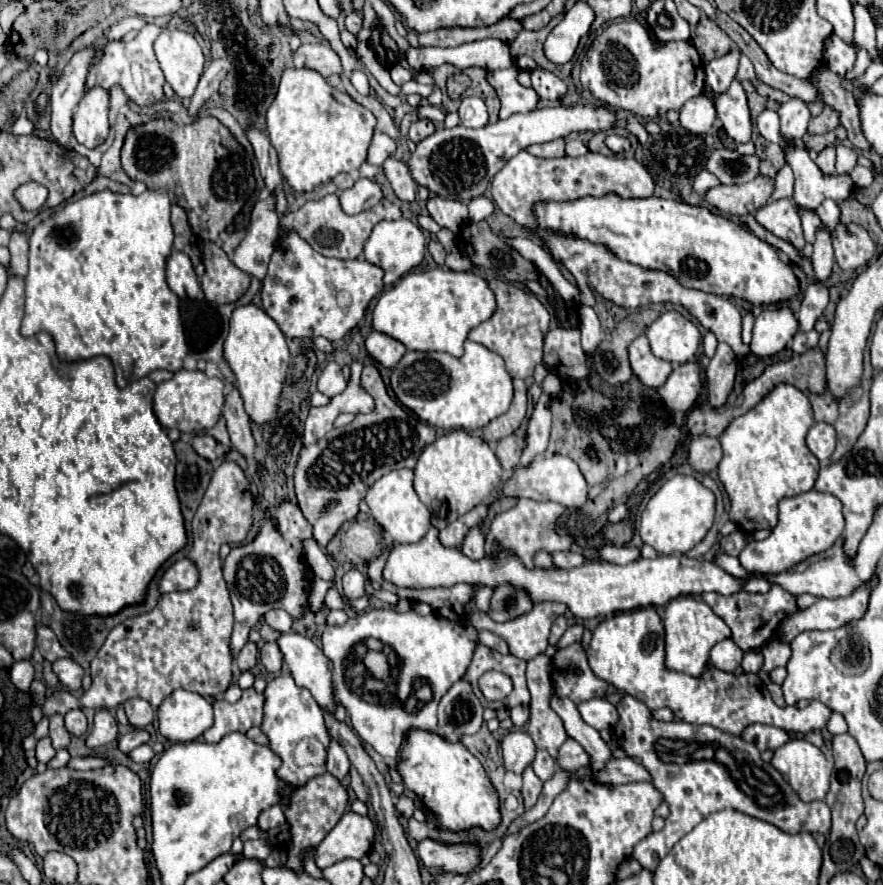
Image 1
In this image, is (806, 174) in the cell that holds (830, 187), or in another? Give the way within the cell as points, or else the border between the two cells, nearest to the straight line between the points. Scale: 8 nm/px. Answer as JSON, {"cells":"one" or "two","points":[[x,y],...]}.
{"cells":"one","points":[[817,187]]}

